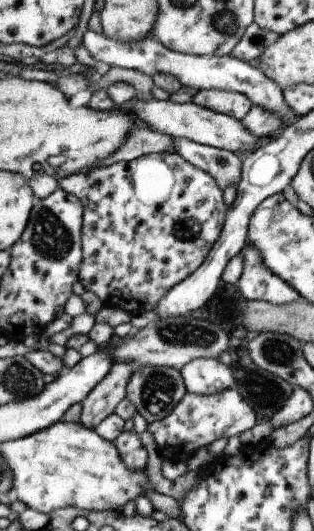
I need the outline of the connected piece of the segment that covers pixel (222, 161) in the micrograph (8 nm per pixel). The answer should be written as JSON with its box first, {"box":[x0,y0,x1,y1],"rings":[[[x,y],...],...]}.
{"box":[175,138,240,191],"rings":[[[175,138],[175,152],[187,163],[207,172],[222,191],[226,186],[236,186],[240,175],[240,161],[233,152],[199,145],[185,138]]]}

